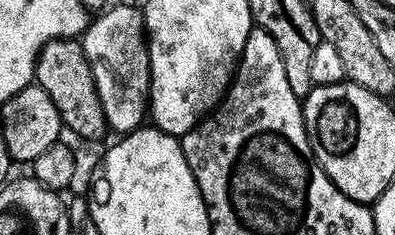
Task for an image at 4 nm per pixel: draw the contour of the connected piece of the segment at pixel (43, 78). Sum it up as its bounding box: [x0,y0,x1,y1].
[34,38,106,138]

